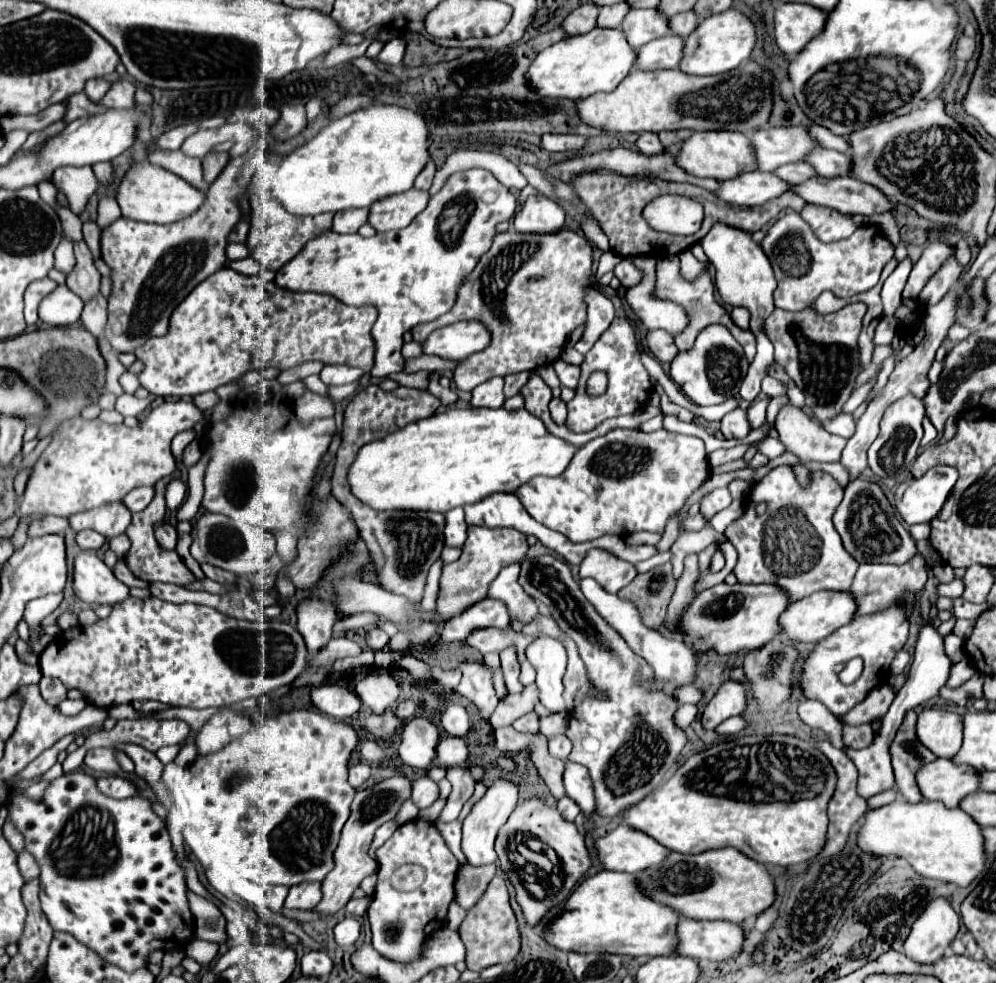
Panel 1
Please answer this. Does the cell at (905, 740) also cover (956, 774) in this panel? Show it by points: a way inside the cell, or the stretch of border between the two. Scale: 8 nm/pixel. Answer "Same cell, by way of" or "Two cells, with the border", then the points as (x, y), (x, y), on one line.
Two cells, with the border (922, 800), (919, 788), (917, 787), (915, 781), (915, 773), (921, 765), (924, 765), (925, 763), (931, 761), (935, 761), (936, 758)

